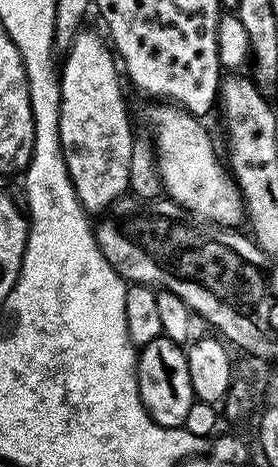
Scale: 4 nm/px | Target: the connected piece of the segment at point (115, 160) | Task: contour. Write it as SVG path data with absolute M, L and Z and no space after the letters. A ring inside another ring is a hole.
M101 31L79 32L72 46L65 53L66 61L60 64L60 146L64 150L64 162L72 178L72 186L80 198L87 213L102 214L110 205L123 199L130 186L130 159L136 135L130 129L130 112L126 109L126 96L122 93L122 84L118 81L120 68L115 53Z

